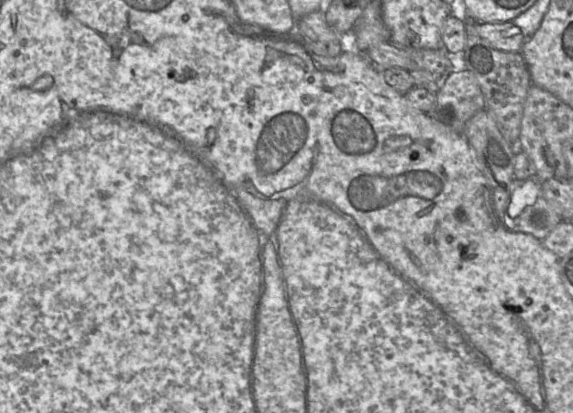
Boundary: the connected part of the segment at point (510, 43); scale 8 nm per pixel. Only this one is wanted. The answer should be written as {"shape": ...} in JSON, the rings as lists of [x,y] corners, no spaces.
{"shape":[[[510,22],[476,23],[478,35],[491,47],[501,51],[520,52],[527,38],[521,29]]]}

